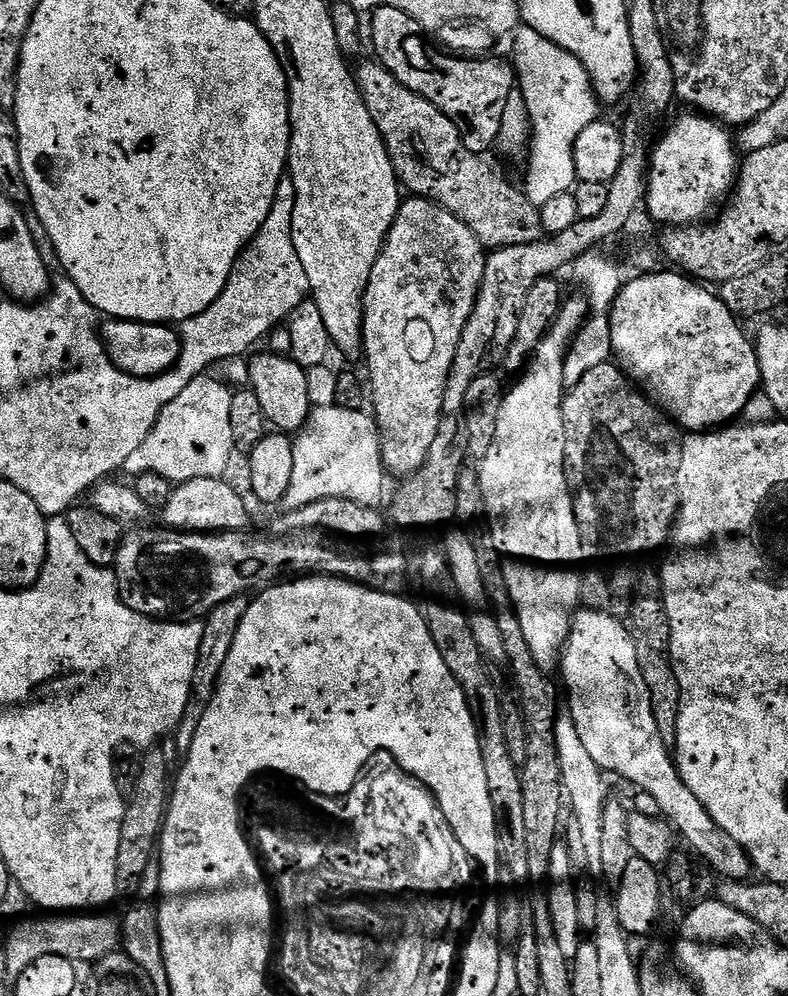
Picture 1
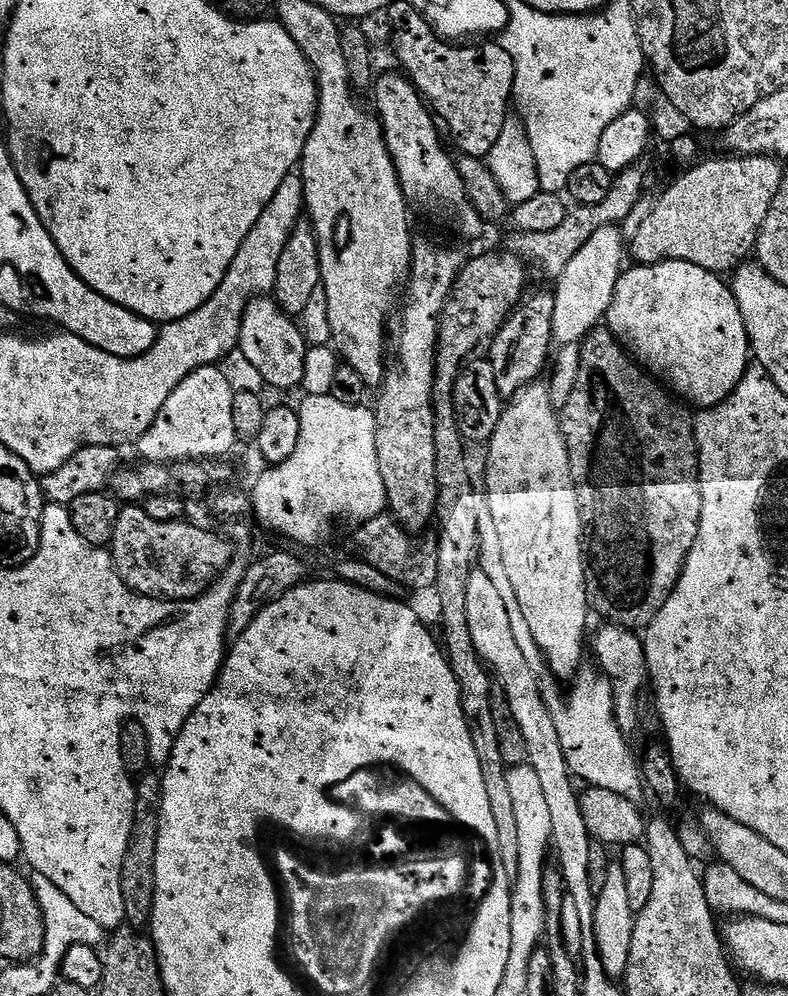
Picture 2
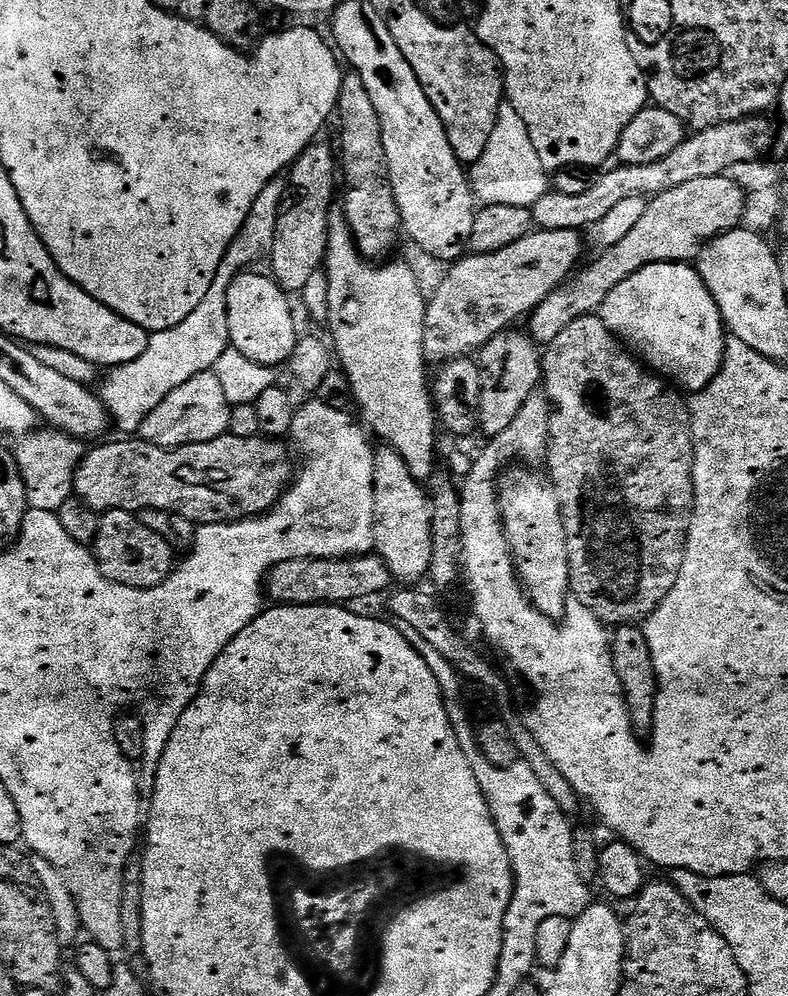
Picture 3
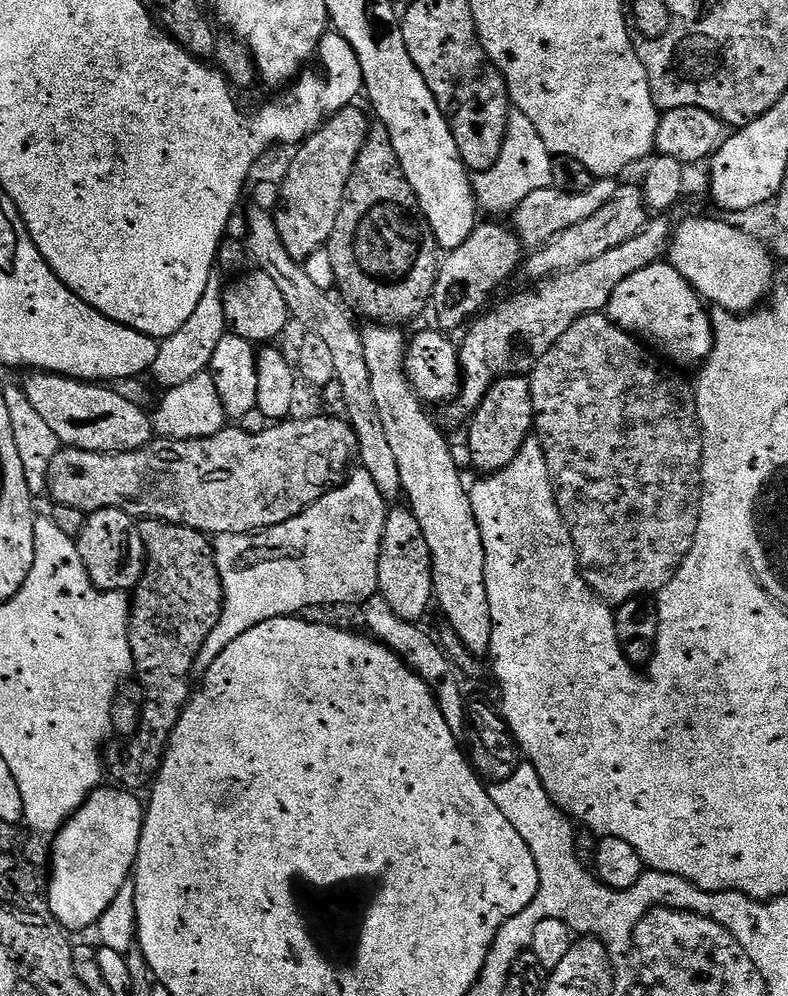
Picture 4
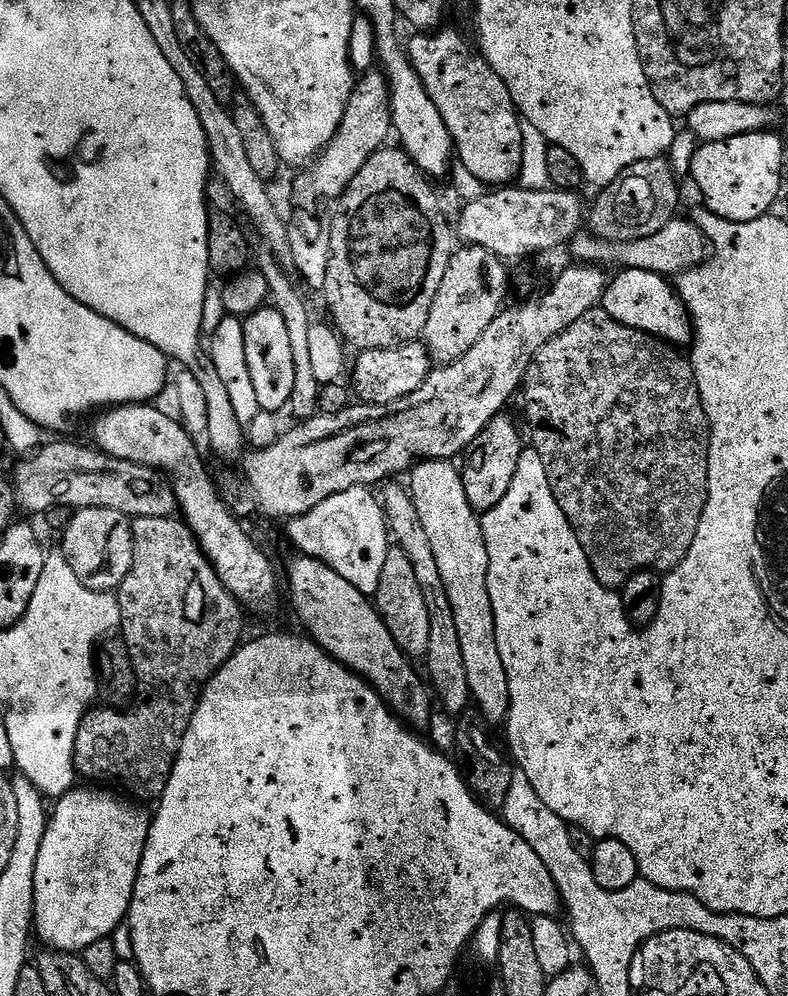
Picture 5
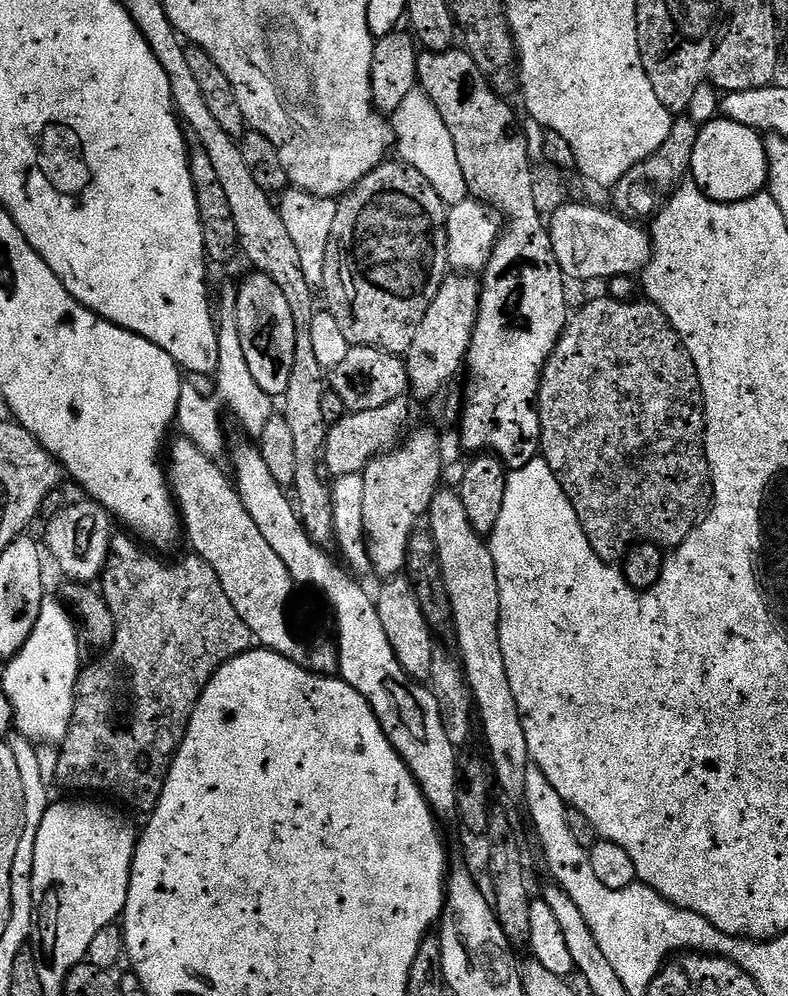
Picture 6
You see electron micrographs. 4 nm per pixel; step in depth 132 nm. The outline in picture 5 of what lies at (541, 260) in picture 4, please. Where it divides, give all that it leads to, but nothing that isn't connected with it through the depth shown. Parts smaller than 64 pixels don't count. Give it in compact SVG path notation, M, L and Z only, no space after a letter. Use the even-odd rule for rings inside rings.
M663 155L636 160L634 166L622 170L622 174L618 174L618 178L590 204L591 231L606 240L623 242L641 240L662 230L662 226L670 223L679 213L676 211L680 208L680 184L670 160Z

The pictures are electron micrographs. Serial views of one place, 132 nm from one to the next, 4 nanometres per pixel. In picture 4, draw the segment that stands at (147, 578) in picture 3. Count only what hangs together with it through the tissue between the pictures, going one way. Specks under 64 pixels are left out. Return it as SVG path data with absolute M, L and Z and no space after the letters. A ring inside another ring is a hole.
M103 508L91 513L76 540L76 548L94 586L101 592L131 593L145 575L146 553L140 524L117 508Z

